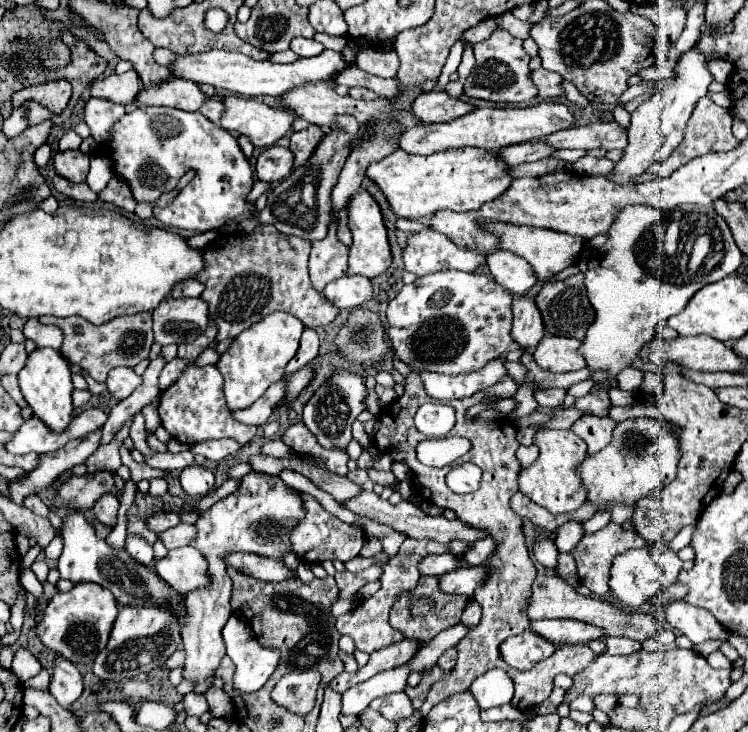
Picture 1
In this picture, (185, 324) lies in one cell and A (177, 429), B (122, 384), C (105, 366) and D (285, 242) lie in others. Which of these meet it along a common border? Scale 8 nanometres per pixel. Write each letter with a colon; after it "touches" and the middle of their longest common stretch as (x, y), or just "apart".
A: touches (196, 337)
B: apart
C: touches (152, 328)
D: touches (207, 306)

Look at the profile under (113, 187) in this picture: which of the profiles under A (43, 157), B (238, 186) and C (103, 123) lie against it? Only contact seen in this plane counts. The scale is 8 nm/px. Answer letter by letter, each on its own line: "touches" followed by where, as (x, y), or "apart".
A: apart
B: touches (128, 185)
C: apart

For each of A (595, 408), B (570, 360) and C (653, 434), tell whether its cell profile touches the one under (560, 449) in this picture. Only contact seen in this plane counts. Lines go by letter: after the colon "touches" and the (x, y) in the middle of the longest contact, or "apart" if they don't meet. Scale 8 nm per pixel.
A: apart
B: apart
C: touches (581, 479)

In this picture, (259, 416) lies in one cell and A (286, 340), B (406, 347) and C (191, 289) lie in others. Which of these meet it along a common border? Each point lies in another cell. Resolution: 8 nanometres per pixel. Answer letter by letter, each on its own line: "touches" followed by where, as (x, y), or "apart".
A: touches (257, 399)
B: apart
C: apart

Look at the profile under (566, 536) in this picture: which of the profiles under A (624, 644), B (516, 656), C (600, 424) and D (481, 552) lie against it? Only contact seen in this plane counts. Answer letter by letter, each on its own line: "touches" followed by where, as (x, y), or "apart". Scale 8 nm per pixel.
A: apart
B: apart
C: apart
D: apart

